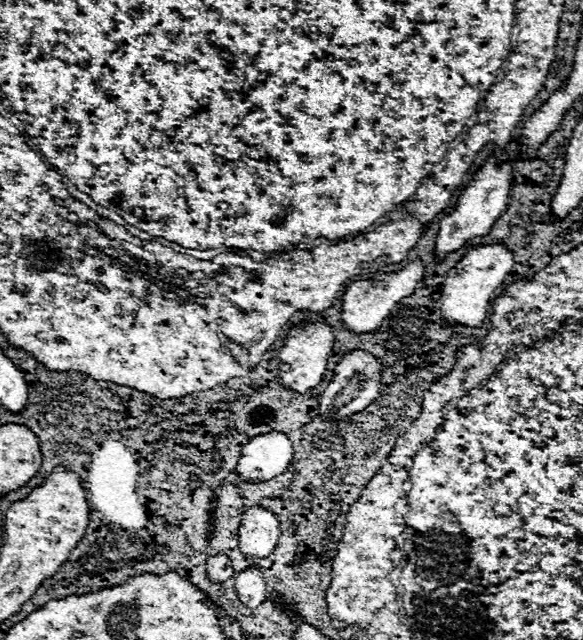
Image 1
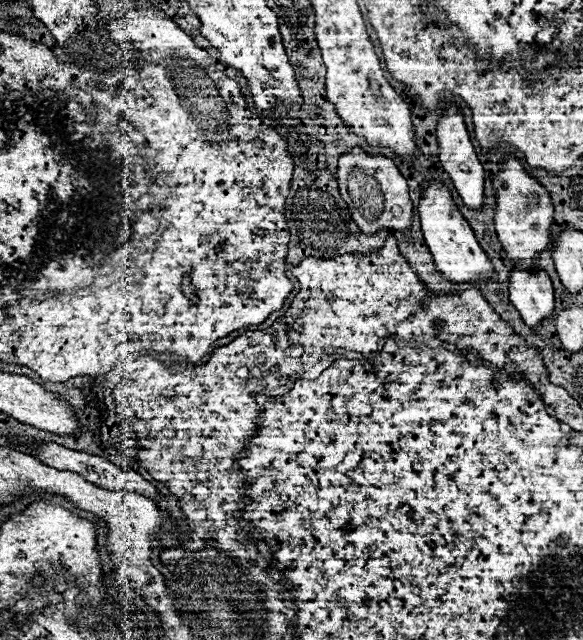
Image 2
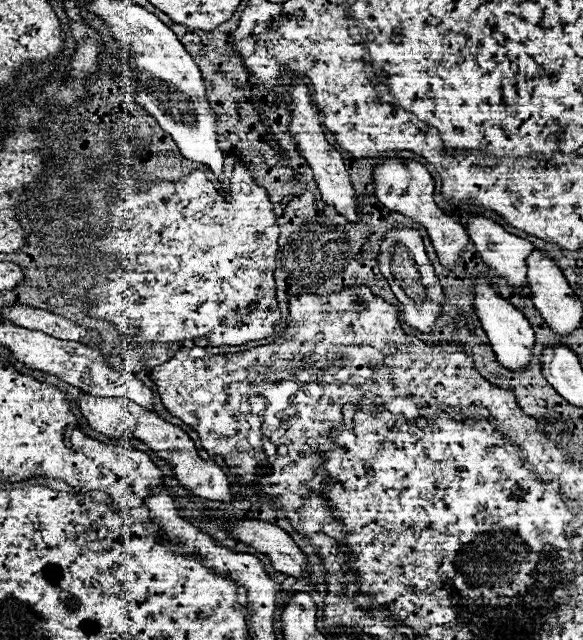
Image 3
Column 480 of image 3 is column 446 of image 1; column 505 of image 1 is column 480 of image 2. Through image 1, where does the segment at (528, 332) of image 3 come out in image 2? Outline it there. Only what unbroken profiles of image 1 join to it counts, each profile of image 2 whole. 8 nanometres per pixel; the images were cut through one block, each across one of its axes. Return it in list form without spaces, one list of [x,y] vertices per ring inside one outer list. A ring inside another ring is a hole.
[[[440,182],[426,184],[422,190],[418,212],[420,212],[420,222],[422,222],[422,234],[424,234],[426,246],[430,248],[434,256],[434,264],[438,272],[442,272],[454,284],[496,278],[492,262],[488,260],[486,252],[480,248],[470,224],[458,212],[448,188],[444,188]]]

